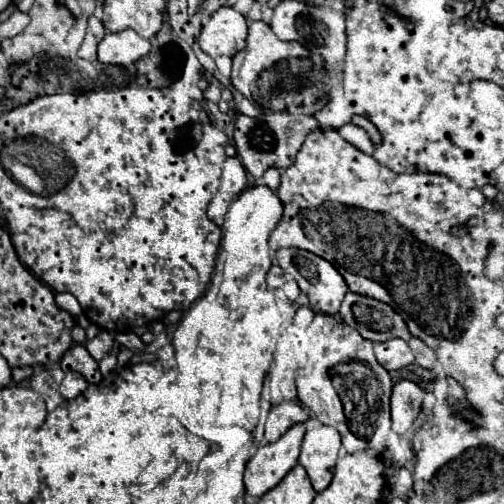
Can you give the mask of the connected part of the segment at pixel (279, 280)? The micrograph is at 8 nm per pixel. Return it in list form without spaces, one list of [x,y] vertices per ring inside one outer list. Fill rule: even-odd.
[[[277,264],[271,266],[271,270],[269,270],[269,274],[267,274],[267,284],[269,284],[269,288],[273,288],[273,290],[277,290],[277,288],[281,288],[281,286],[285,284],[283,270],[281,270]]]

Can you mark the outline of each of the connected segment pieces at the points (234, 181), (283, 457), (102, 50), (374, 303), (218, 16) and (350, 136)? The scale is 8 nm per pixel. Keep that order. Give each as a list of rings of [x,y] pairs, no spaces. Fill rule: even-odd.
[[[227,158],[223,164],[221,186],[207,210],[207,216],[219,228],[223,226],[223,222],[227,218],[227,210],[231,208],[231,202],[235,202],[235,198],[239,198],[239,194],[243,194],[245,188],[247,188],[247,172],[245,172],[243,164],[239,162],[239,158]]]
[[[303,424],[291,426],[277,442],[261,446],[245,464],[245,490],[249,496],[263,496],[277,486],[297,464],[303,444]]]
[[[135,30],[107,32],[97,48],[97,58],[105,64],[131,64],[149,52],[149,40]]]
[[[349,292],[339,310],[339,318],[355,328],[365,340],[387,342],[391,338],[409,340],[411,334],[403,318],[387,304],[369,296]]]
[[[221,6],[203,24],[199,46],[211,56],[233,56],[247,42],[247,18],[233,6]]]
[[[345,124],[345,126],[339,128],[339,134],[347,142],[351,142],[355,148],[363,150],[365,154],[371,154],[373,152],[373,144],[371,144],[371,140],[369,140],[369,136],[367,136],[367,132],[363,128],[359,128],[355,124]]]

